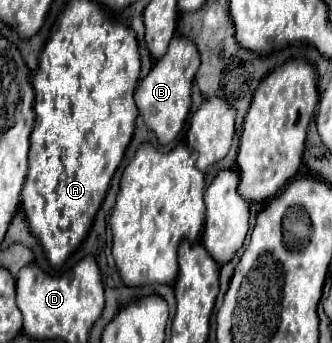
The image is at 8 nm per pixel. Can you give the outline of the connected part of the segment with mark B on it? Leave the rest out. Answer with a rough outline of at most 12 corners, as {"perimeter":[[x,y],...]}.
{"perimeter":[[174,36],[134,100],[160,144],[188,118],[200,56]]}

